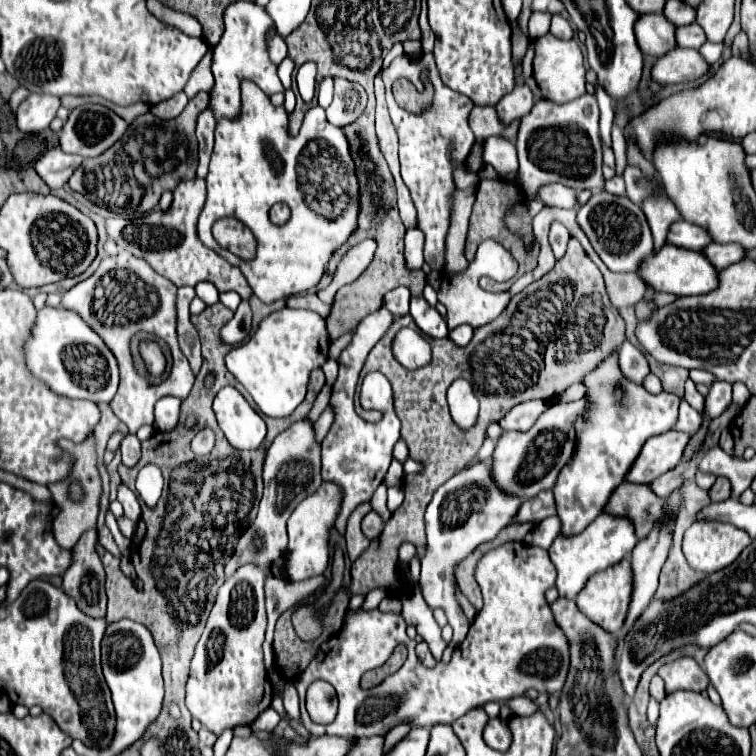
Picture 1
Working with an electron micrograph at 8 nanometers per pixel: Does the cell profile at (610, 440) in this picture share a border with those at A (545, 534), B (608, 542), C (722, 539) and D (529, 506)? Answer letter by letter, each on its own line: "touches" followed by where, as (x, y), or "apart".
A: touches (559, 522)
B: touches (583, 529)
C: apart
D: touches (554, 501)

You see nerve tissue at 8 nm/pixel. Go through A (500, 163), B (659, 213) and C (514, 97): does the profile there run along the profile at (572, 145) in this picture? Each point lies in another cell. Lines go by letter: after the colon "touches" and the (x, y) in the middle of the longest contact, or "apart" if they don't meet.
A: touches (516, 153)
B: apart
C: touches (530, 110)

